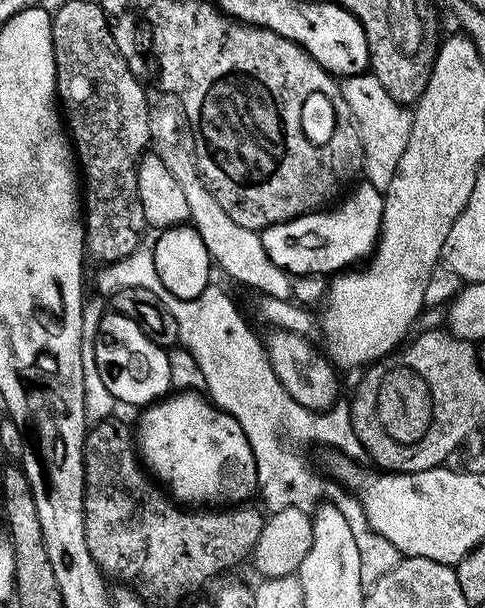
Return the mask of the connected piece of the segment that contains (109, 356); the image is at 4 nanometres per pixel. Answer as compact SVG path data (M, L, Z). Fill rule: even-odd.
M109 311L102 318L100 341L94 354L105 388L120 402L130 406L151 405L171 389L167 351L139 328L138 324L118 311Z

